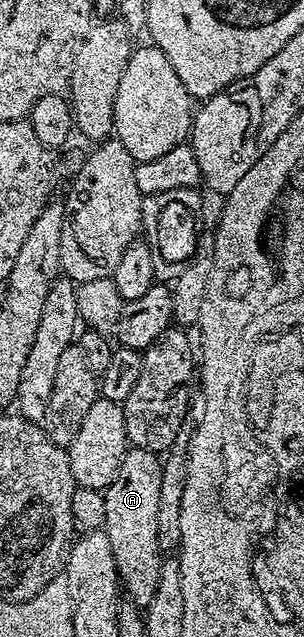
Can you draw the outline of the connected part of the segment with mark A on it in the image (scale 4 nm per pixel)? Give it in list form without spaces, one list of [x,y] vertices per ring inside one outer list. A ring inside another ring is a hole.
[[[127,448],[124,459],[116,471],[114,481],[104,490],[106,502],[104,503],[104,526],[108,535],[108,543],[112,543],[112,559],[116,559],[116,571],[121,588],[128,596],[129,604],[145,607],[152,603],[156,595],[156,587],[160,583],[160,571],[164,553],[158,548],[157,543],[157,508],[161,493],[161,477],[163,458],[152,451]]]

